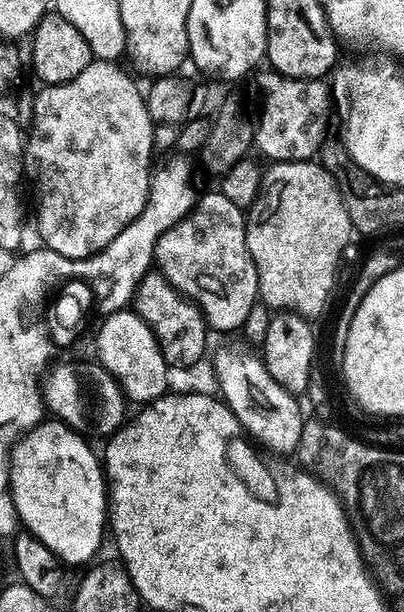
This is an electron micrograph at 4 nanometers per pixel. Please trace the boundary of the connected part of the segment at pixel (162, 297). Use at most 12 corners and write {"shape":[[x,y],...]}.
{"shape":[[146,272],[131,308],[170,369],[204,358],[205,317],[164,274]]}

